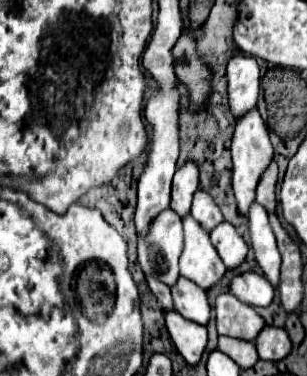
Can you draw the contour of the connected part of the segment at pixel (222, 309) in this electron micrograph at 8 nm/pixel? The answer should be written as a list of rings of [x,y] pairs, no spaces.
[[[227,293],[217,297],[215,313],[217,313],[217,331],[219,335],[225,337],[235,337],[253,343],[265,327],[263,317],[253,307],[241,303],[237,297]]]

